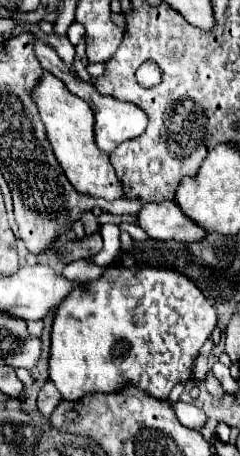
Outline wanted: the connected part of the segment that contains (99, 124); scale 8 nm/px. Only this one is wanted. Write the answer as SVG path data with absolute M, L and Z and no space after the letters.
M36 39L36 55L38 55L42 67L44 67L48 73L56 75L74 95L78 95L80 99L84 99L84 101L90 105L90 109L94 111L94 137L96 137L96 145L98 145L104 153L114 151L114 147L120 145L120 143L126 141L126 139L134 139L134 137L142 135L142 131L146 129L148 119L146 119L146 113L144 113L140 107L136 107L134 103L128 103L128 101L118 101L118 99L114 99L114 97L100 95L94 87L90 87L88 81L84 81L84 79L80 79L78 75L74 75L74 73L70 71L70 67L66 67L64 61L58 57L58 53L56 53L50 45L42 43L40 39Z

